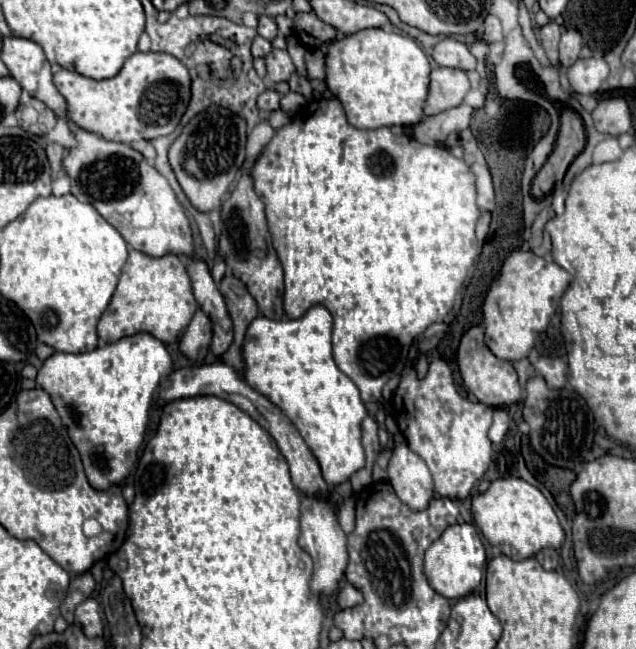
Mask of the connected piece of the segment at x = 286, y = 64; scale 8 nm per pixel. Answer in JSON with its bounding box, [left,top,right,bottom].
[265,49,295,83]

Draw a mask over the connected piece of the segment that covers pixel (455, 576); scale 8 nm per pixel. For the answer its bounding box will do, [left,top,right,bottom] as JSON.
[425,523,486,599]

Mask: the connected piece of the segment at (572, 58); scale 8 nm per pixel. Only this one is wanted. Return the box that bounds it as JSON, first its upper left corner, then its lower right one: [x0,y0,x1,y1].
[559,31,581,69]

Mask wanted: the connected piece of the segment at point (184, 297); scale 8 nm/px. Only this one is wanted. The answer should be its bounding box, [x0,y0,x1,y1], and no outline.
[97,249,197,343]

